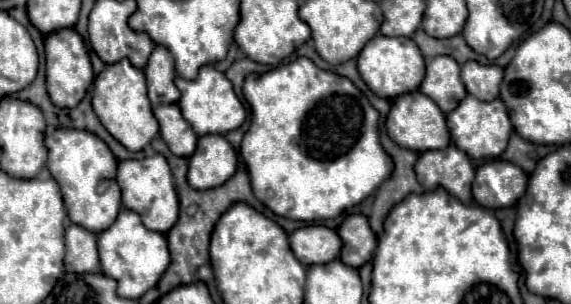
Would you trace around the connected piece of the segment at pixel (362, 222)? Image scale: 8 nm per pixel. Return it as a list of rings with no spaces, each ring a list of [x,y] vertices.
[[[349,215],[341,227],[337,229],[339,237],[343,239],[343,249],[341,249],[341,261],[345,265],[359,269],[367,261],[371,261],[375,247],[377,247],[377,237],[373,229],[369,227],[369,221],[365,215]]]

